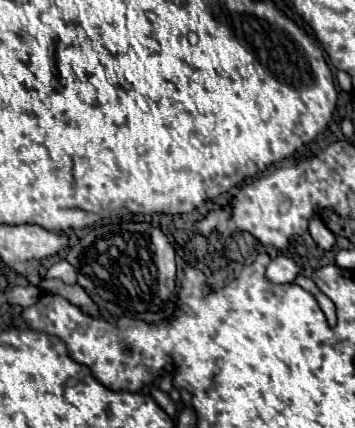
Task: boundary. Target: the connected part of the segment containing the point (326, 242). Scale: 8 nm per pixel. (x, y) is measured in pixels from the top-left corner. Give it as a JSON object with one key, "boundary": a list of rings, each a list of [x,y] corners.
{"boundary":[[[314,215],[314,219],[310,221],[310,235],[318,243],[318,247],[322,247],[324,251],[332,249],[334,233],[328,227],[324,227],[324,223],[322,223],[322,219],[318,215]]]}

